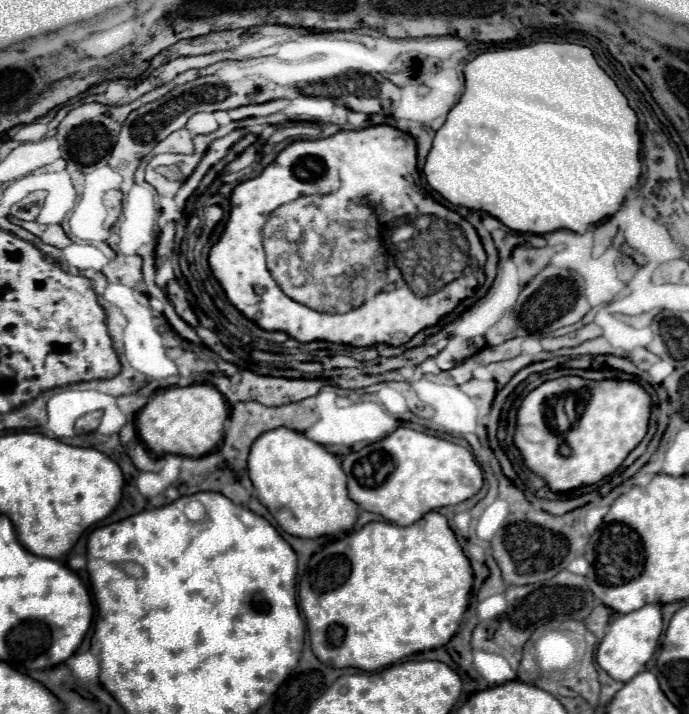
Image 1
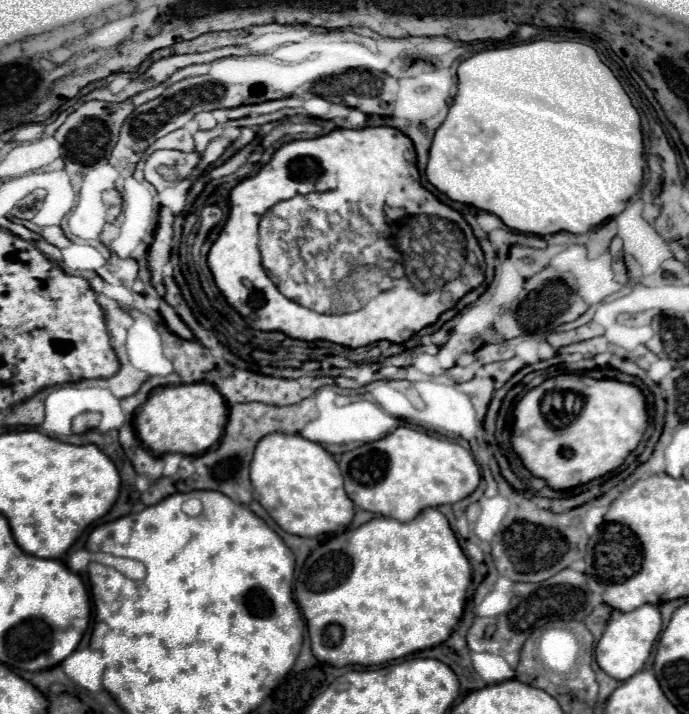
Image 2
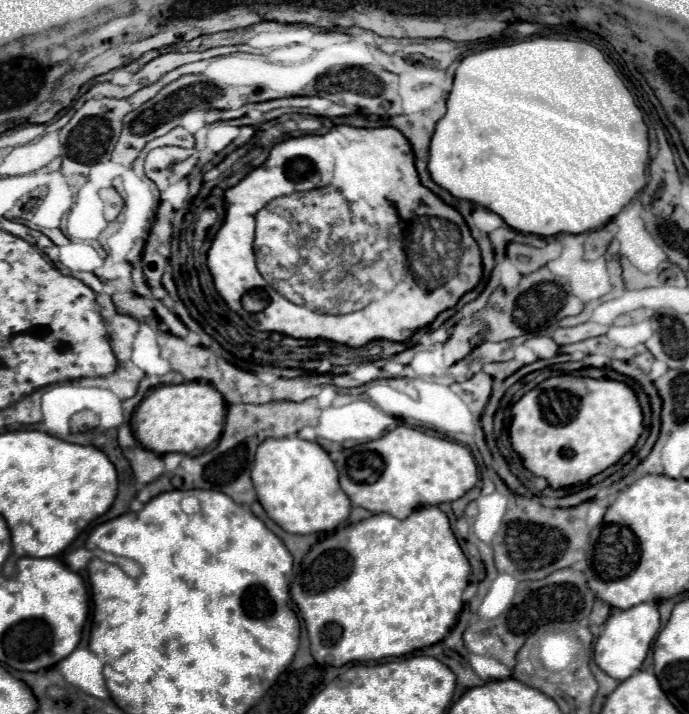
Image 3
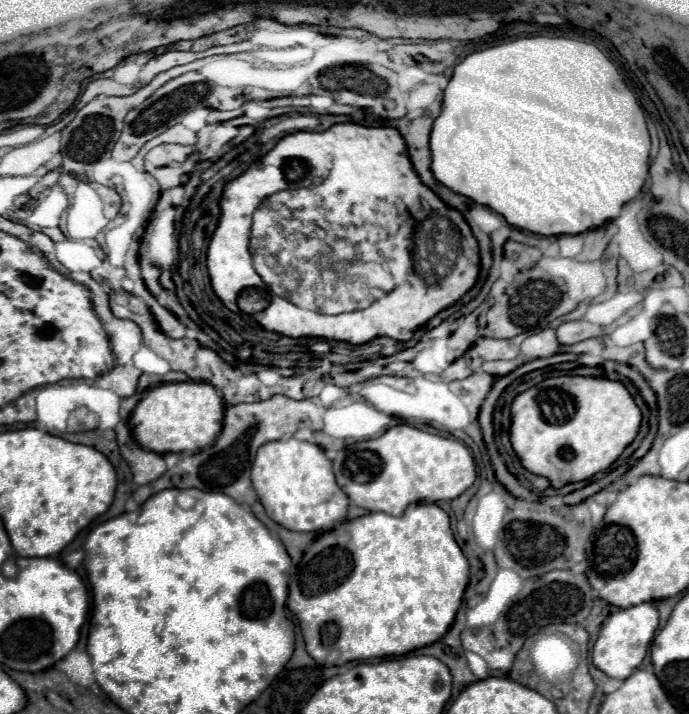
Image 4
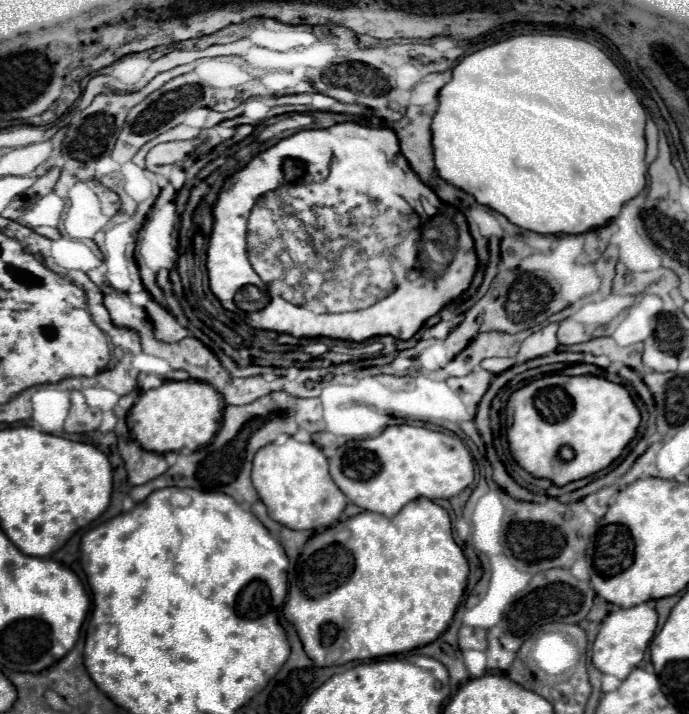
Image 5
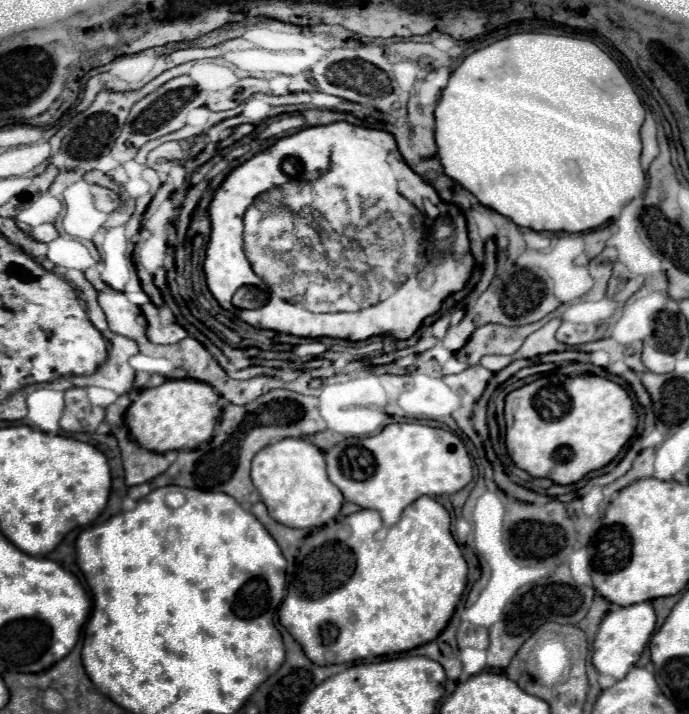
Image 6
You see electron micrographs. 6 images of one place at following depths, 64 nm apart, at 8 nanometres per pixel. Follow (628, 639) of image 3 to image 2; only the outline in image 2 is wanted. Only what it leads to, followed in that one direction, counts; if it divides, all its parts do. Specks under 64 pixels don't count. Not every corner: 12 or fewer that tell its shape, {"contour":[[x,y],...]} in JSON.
{"contour":[[660,610],[616,612],[596,644],[598,666],[622,682],[642,670]]}

